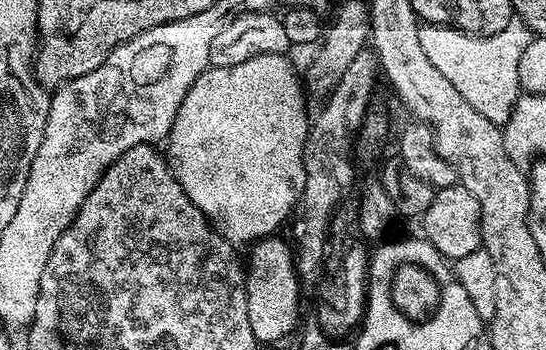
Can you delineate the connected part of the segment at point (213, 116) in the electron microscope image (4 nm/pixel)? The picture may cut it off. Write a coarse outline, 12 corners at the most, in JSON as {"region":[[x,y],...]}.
{"region":[[286,54],[208,66],[165,158],[217,234],[300,206],[305,87]]}

